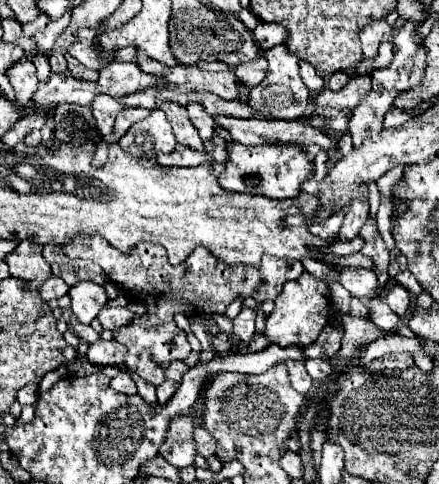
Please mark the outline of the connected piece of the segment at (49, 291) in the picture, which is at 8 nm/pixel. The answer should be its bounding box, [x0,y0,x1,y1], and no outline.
[40,277,68,301]

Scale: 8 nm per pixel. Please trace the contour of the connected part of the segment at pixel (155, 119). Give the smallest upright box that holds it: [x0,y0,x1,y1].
[118,109,176,157]

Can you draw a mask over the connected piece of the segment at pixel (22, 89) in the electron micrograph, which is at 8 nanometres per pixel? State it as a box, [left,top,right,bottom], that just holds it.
[8,59,38,109]

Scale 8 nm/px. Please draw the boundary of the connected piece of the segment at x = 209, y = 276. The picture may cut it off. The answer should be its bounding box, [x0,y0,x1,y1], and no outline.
[62,237,304,385]

